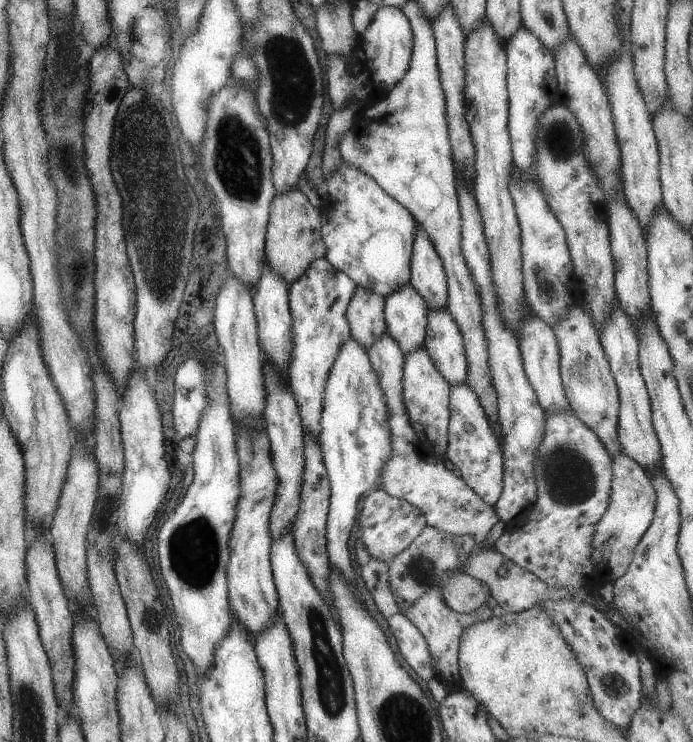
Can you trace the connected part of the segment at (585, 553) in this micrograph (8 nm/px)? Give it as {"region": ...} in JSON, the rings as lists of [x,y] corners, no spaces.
{"region":[[[571,411],[544,412],[543,438],[533,453],[533,480],[537,489],[531,512],[519,528],[511,528],[499,535],[494,548],[507,560],[513,561],[519,568],[533,573],[549,587],[582,589],[586,578],[595,574],[591,562],[591,538],[595,525],[609,504],[611,486],[611,460],[601,446],[601,440],[593,434]]]}

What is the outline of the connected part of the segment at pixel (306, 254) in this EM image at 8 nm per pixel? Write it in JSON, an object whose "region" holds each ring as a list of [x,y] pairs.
{"region":[[[298,189],[276,194],[271,200],[264,240],[264,260],[275,274],[279,274],[287,286],[301,278],[309,264],[324,256],[324,244],[320,237],[320,211]]]}

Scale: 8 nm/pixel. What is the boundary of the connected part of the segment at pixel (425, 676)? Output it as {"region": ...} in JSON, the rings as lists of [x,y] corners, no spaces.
{"region":[[[395,613],[386,618],[387,628],[395,638],[397,650],[403,660],[409,664],[413,672],[427,682],[434,676],[432,671],[427,645],[423,635],[407,620],[403,613]]]}

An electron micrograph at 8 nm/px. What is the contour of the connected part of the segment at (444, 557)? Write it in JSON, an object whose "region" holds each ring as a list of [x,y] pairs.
{"region":[[[432,525],[422,528],[417,538],[388,562],[389,586],[400,610],[409,608],[433,586],[439,588],[441,600],[453,612],[467,614],[481,606],[489,598],[489,590],[481,588],[479,580],[473,580],[466,572],[457,572],[475,545],[473,536],[450,535]]]}

